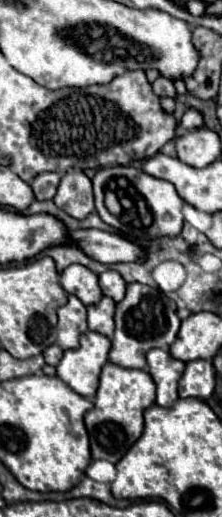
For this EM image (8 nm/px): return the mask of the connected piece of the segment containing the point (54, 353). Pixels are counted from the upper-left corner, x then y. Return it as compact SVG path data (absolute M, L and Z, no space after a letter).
M50 345L42 355L44 355L44 361L46 361L48 365L54 365L54 367L56 367L58 361L62 359L62 353L64 353L64 351L62 351L58 345Z

